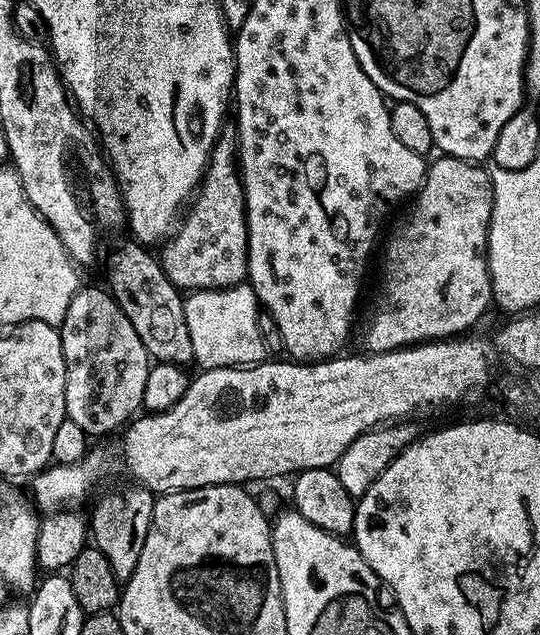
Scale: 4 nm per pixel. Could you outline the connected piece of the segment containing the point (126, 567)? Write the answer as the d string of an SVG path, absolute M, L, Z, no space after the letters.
M128 483L125 489L116 489L108 493L96 505L92 517L90 513L90 537L95 548L106 555L117 581L123 583L134 575L134 566L138 563L138 555L142 555L142 543L146 543L146 531L150 531L154 497L149 490Z

